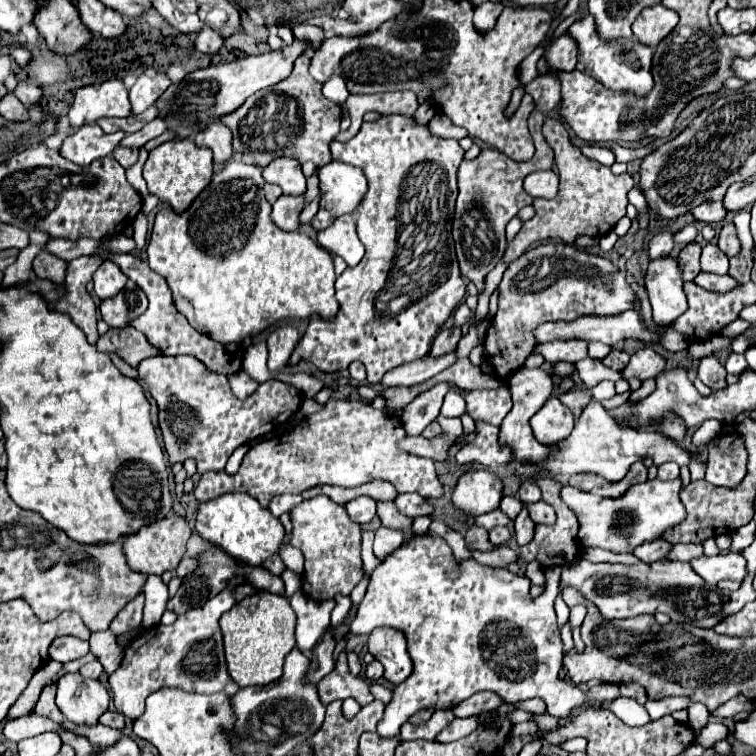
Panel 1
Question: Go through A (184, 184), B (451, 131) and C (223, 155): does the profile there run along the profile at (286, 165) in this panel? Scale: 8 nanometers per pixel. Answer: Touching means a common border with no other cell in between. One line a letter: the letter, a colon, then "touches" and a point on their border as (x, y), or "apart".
A: apart
B: apart
C: apart

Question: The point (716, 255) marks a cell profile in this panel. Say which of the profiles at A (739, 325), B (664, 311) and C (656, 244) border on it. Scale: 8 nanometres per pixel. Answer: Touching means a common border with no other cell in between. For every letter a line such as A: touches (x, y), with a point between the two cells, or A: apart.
A: apart
B: apart
C: apart

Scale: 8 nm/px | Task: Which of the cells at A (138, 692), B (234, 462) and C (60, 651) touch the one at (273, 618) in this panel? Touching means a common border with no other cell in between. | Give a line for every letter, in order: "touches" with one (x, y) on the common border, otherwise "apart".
A: touches (223, 640)
B: apart
C: apart

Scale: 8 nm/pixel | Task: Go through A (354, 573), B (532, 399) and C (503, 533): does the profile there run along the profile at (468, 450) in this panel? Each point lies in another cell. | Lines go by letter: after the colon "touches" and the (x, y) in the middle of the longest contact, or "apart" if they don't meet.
A: apart
B: touches (504, 445)
C: apart

